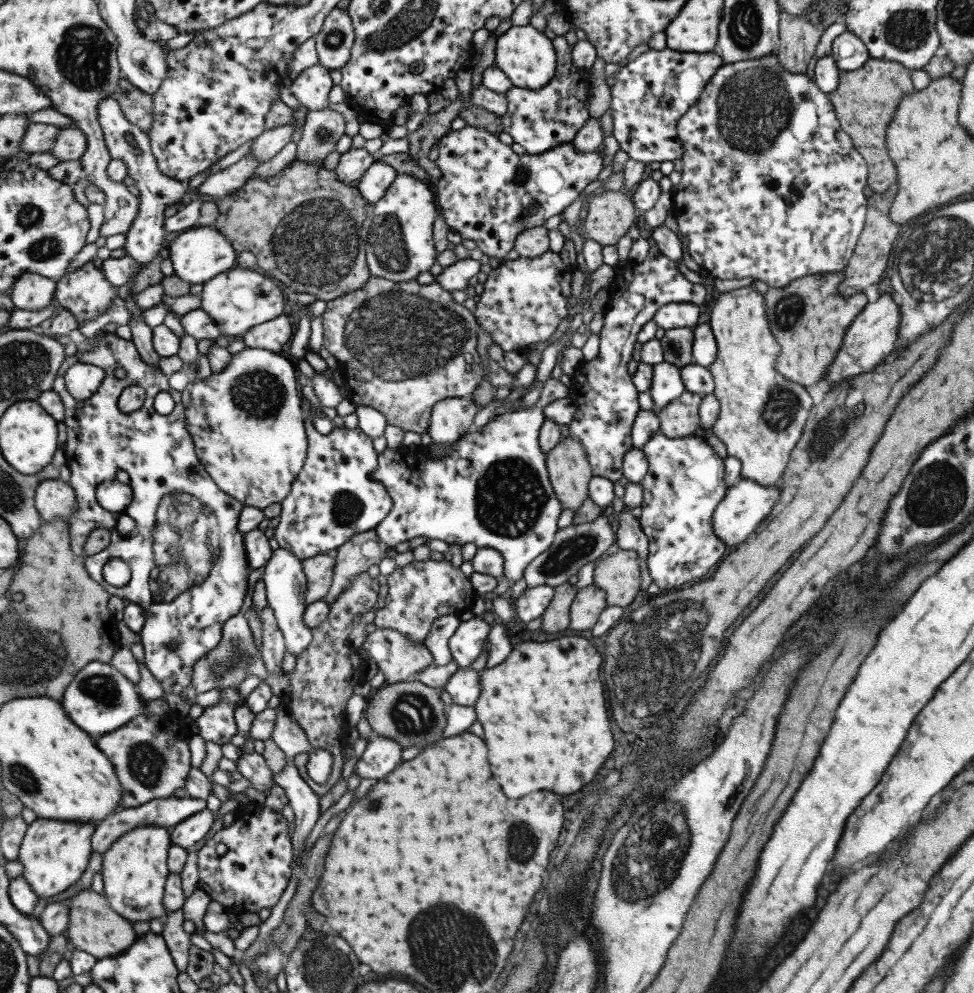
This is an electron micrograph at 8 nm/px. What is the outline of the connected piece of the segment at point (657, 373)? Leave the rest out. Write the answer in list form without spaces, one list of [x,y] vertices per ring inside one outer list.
[[[665,361],[652,365],[649,396],[655,412],[675,400],[683,392],[685,388],[681,383],[679,369],[676,366]]]

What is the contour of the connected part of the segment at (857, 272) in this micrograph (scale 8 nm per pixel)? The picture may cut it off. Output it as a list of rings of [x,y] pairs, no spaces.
[[[895,182],[889,185],[887,190],[872,193],[866,198],[864,225],[857,237],[853,254],[851,254],[846,268],[842,271],[843,279],[836,287],[839,295],[848,297],[853,294],[861,294],[865,292],[865,288],[877,284],[885,277],[884,272],[888,267],[894,242],[900,234],[900,225],[888,217],[888,210],[893,197],[896,196],[897,189]]]

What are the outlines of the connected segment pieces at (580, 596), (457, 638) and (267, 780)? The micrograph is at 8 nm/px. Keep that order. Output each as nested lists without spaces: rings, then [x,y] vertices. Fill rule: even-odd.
[[[593,583],[577,589],[569,609],[568,628],[589,633],[605,605],[605,593]]]
[[[473,616],[463,621],[450,640],[454,660],[461,668],[473,664],[485,650],[485,636],[490,632],[489,624],[481,617]]]
[[[244,753],[236,767],[240,774],[252,783],[254,789],[267,795],[276,782],[275,774],[266,760],[266,754]]]

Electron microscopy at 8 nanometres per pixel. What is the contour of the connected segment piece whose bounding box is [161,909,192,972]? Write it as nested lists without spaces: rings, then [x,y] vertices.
[[[182,909],[170,912],[165,918],[166,924],[163,926],[164,939],[168,943],[174,961],[180,972],[186,972],[190,961],[190,934],[183,930],[185,912]]]

